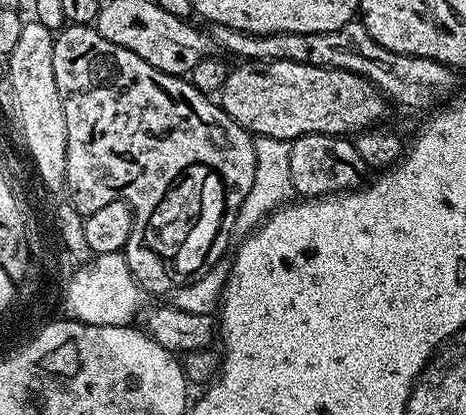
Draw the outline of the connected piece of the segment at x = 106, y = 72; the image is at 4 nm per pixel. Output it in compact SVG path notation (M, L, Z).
M70 24L55 37L52 48L52 72L56 72L56 88L60 88L60 100L64 100L64 120L68 120L66 190L68 195L70 194L69 205L83 216L97 212L100 208L118 199L122 199L129 205L133 211L134 223L124 253L132 276L142 286L143 291L148 292L148 282L152 276L156 276L156 268L174 266L174 262L180 254L180 246L184 244L188 224L194 220L194 216L198 212L200 192L204 188L214 188L212 190L212 206L218 206L218 210L228 210L228 216L224 222L224 238L232 238L235 233L236 216L240 212L240 204L244 204L244 196L248 196L248 188L252 188L252 180L256 176L256 152L254 151L254 138L250 131L245 130L240 124L236 124L236 120L232 120L232 116L224 113L217 101L202 94L185 77L177 74L165 74L152 68L152 64L148 64L148 60L140 60L140 56L136 56L136 52L128 52L128 48L120 48L120 44L112 44L112 40L104 40L104 36L100 36L93 25L75 26Z

